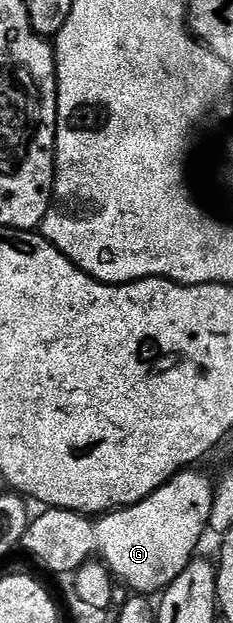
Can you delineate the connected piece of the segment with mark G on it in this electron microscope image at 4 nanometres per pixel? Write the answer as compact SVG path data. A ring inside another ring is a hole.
M188 468L174 474L171 479L157 492L145 496L132 506L125 506L122 510L112 510L98 516L74 514L71 510L44 509L40 518L30 519L27 531L21 543L22 549L28 550L41 565L55 574L74 575L92 560L98 560L107 567L112 579L124 582L131 590L139 594L155 594L167 589L185 572L185 568L196 557L195 549L203 538L203 533L208 533L207 521L213 512L215 499L215 486L203 474L198 474L198 469Z

